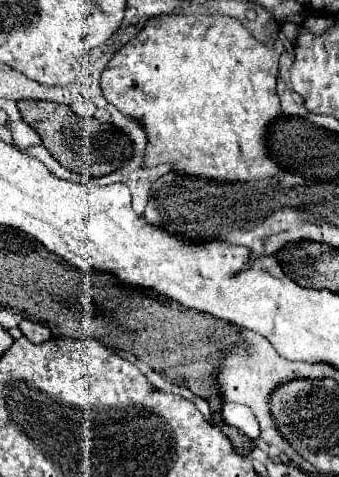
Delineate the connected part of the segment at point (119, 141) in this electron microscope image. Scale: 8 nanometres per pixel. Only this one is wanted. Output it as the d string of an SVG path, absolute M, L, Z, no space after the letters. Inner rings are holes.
M19 100L17 102L21 118L41 136L43 146L51 156L65 168L85 174L85 176L107 176L119 166L123 166L133 154L131 140L117 130L113 124L99 122L95 118L81 118L69 106L55 102L37 102L37 100Z

